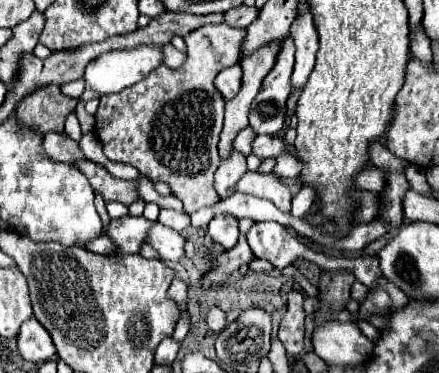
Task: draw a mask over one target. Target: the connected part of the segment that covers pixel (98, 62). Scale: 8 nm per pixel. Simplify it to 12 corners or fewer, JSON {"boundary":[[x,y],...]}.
{"boundary":[[159,46],[97,56],[85,88],[117,94],[161,64]]}

